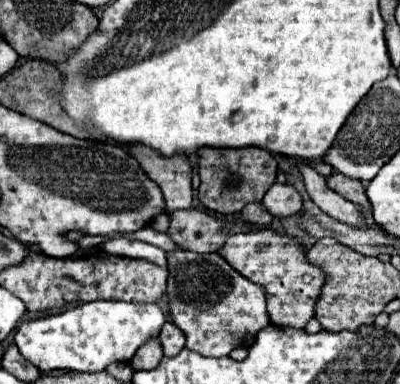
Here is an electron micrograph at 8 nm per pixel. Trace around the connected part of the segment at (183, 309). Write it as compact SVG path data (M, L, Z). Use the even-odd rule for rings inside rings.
M168 251L168 311L186 335L186 347L202 357L224 357L236 347L250 347L256 333L270 325L264 291L234 271L218 253L198 255Z

